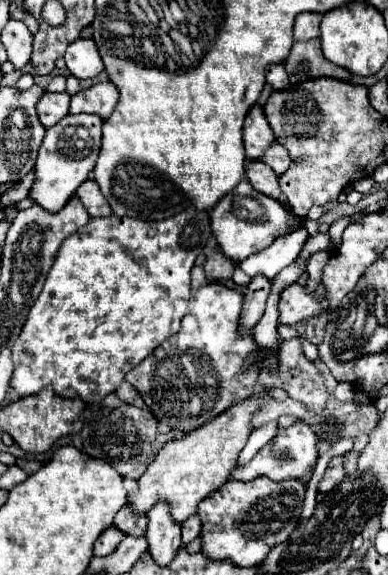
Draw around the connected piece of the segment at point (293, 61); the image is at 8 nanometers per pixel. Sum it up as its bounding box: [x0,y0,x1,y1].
[285,39,351,83]

